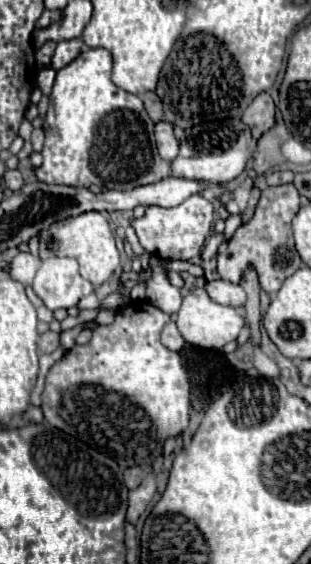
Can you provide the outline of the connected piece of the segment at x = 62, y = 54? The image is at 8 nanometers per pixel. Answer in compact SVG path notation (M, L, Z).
M74 38L74 40L66 40L66 42L58 42L56 52L52 56L52 68L60 70L66 64L70 64L74 58L78 58L78 54L82 52L82 40Z

